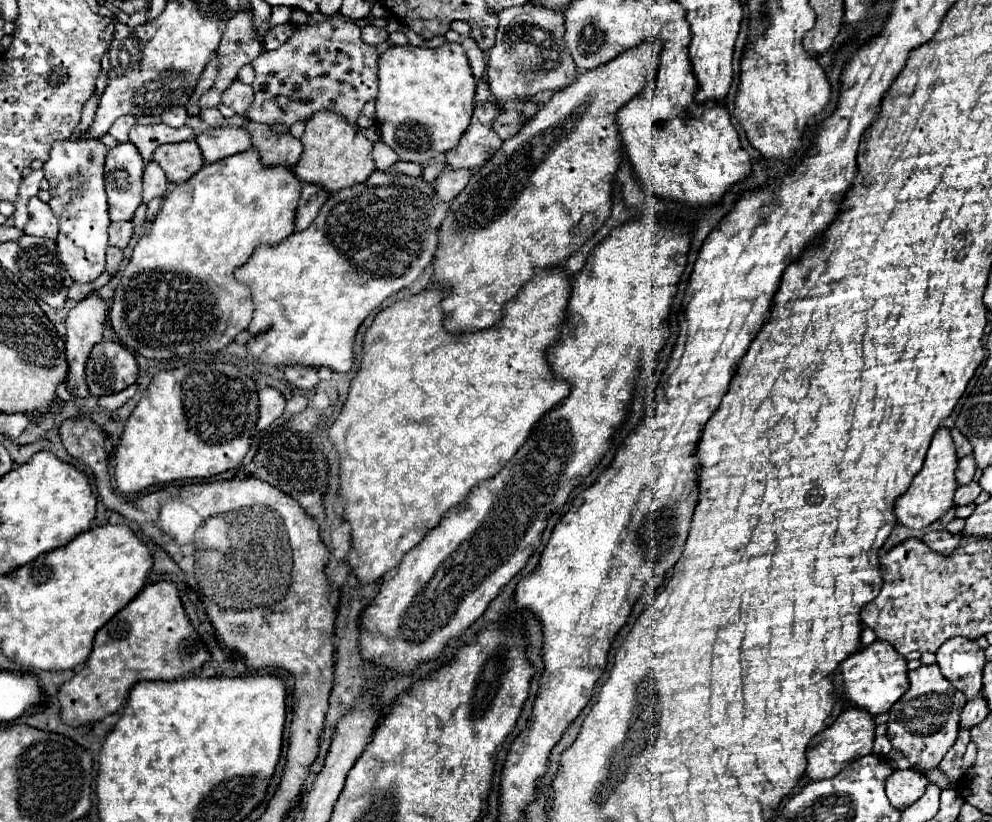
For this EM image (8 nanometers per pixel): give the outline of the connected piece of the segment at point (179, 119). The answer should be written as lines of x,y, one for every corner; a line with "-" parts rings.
172,106
170,110
166,110
162,114
162,122
166,126
172,126
172,128
184,126
186,124
186,118
188,118
188,114
186,114
186,108
184,106

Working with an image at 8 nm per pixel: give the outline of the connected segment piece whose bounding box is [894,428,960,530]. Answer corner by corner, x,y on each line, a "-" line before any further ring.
940,428
932,438
932,444
928,448
922,470
912,480
912,486
908,488
908,492
896,500
894,512
898,516
898,522
908,526
908,528
920,530
920,528
936,522
938,518
942,518
950,508
954,508
954,492
960,486
956,482
956,476
954,476
956,466
958,466
958,456
956,456
952,436
946,428

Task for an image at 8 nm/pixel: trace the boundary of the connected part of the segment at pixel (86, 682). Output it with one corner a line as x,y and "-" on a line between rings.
150,584
98,630
90,658
76,676
60,688
62,720
70,726
98,722
126,706
134,684
142,680
170,682
200,670
206,662
210,662
210,652
190,624
176,584

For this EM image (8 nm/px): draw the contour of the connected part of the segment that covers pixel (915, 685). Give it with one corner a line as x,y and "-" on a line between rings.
938,664
920,666
908,676
910,688
902,696
902,700
898,700
894,708
890,708
886,736
896,750
904,752
912,766
916,766
920,772
926,772
930,768
936,768
950,746
956,742
960,712
966,704
966,698
942,676

